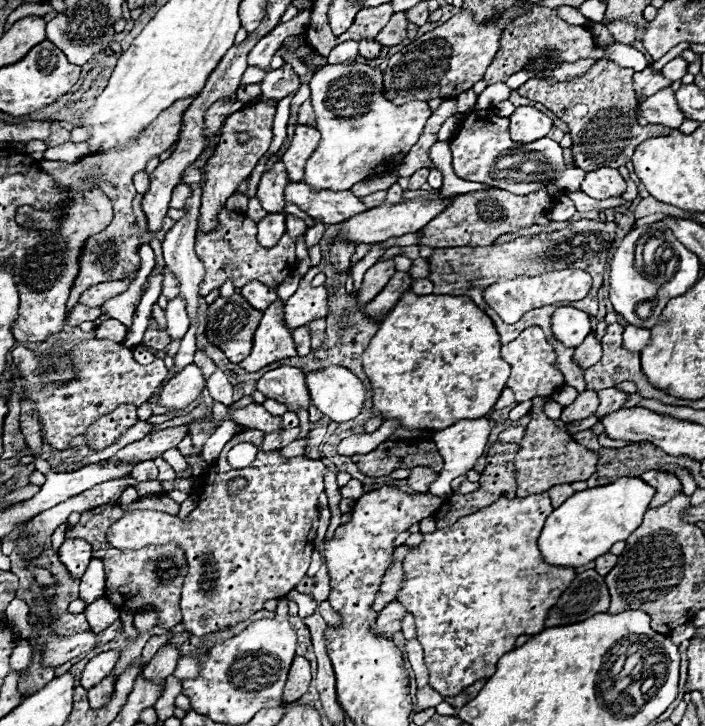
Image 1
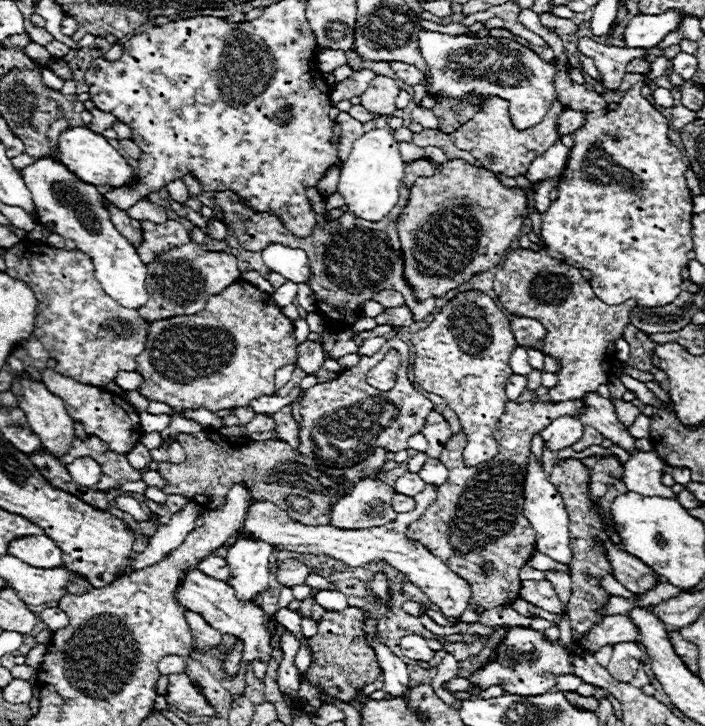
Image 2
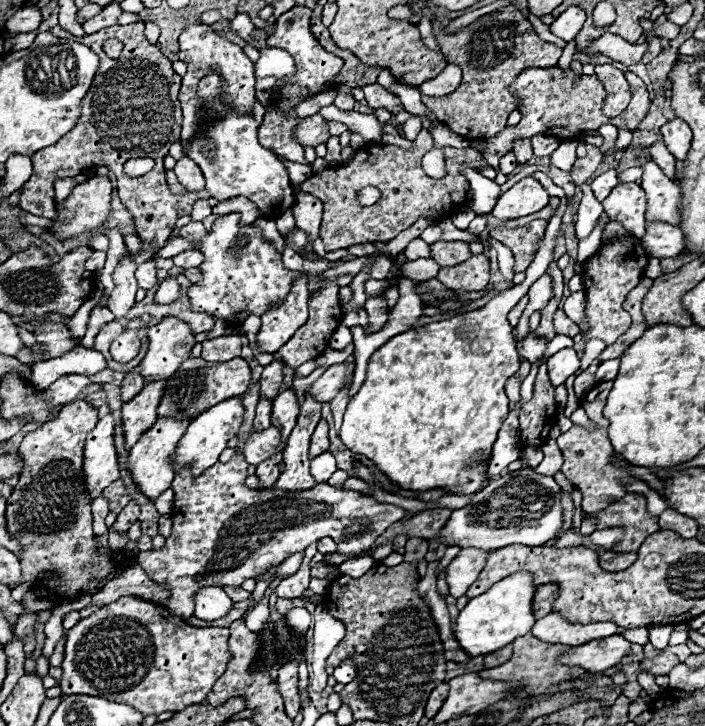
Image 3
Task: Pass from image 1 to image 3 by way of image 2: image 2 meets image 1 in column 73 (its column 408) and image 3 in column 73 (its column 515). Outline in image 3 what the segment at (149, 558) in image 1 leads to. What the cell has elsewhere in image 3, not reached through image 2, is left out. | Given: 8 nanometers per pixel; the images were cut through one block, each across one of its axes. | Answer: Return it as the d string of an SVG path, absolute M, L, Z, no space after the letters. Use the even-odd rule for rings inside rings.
M76 400L72 404L66 404L58 418L54 422L46 422L44 426L36 428L34 432L26 434L18 454L22 454L24 470L20 474L20 480L8 498L6 506L6 524L12 538L16 538L22 544L20 564L22 564L22 578L18 584L28 586L30 590L44 596L44 600L50 600L54 604L70 602L82 596L90 594L90 584L94 580L92 574L92 562L96 558L96 536L92 532L92 498L82 488L82 468L84 468L84 444L90 430L94 430L98 422L98 410L88 404L86 400Z

